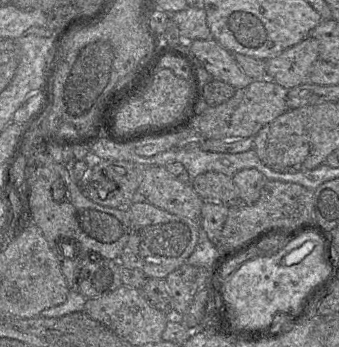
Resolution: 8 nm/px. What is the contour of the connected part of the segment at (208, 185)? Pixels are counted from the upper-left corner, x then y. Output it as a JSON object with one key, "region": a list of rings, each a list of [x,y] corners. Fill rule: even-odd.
{"region":[[[205,172],[191,180],[194,191],[204,201],[231,204],[239,201],[232,177],[219,172]]]}

